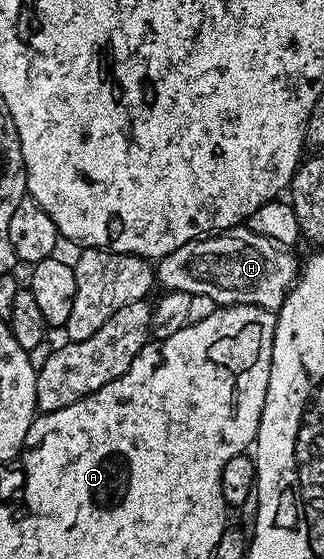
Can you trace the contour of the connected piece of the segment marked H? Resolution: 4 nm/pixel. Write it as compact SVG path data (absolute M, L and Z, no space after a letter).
M245 225L236 226L232 230L223 230L221 232L215 232L209 236L203 236L196 239L194 242L188 242L176 248L176 252L171 254L165 254L164 257L157 259L156 262L156 282L163 291L168 290L179 290L185 294L191 296L208 296L208 300L212 300L215 304L215 307L221 308L224 306L259 306L265 310L272 310L277 312L284 304L286 295L289 294L290 289L294 286L295 282L298 281L300 277L300 262L297 262L292 255L289 254L289 249L283 248L275 239L266 238L262 234L258 234L255 230L247 228Z

